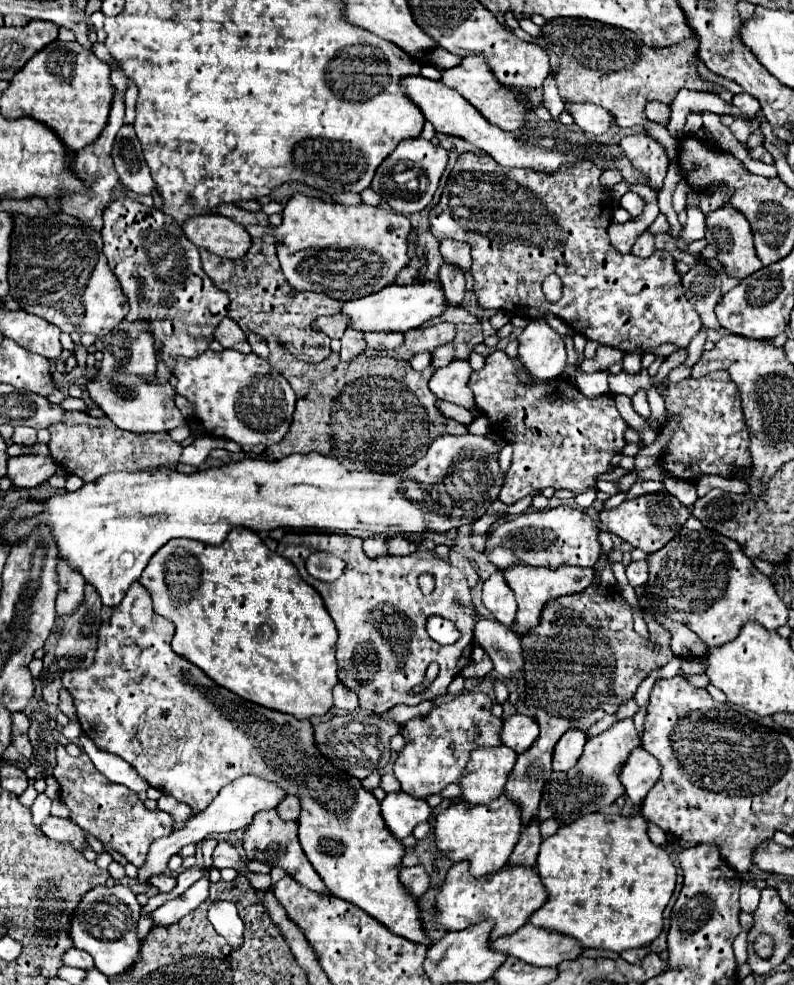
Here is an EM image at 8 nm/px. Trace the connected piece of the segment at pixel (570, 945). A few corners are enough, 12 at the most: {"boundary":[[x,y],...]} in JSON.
{"boundary":[[529,922],[491,948],[533,966],[557,966],[583,950]]}

